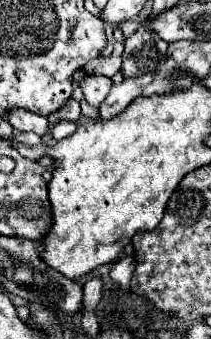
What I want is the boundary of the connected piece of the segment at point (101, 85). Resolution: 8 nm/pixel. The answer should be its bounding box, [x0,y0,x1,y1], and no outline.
[82,76,112,106]

